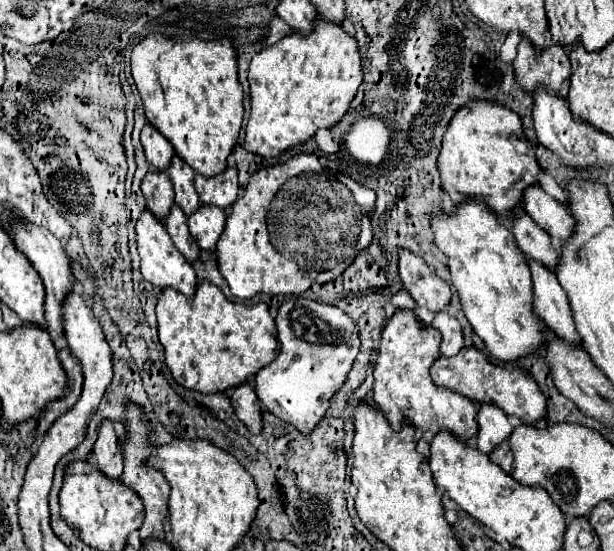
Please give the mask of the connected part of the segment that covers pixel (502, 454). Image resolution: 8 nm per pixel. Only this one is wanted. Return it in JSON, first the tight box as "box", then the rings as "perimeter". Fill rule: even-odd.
{"box":[489,440,513,472],"perimeter":[[[503,440],[503,444],[497,444],[497,446],[495,446],[495,450],[489,454],[489,458],[491,458],[491,462],[495,462],[495,464],[499,464],[501,468],[505,468],[507,472],[511,472],[513,452],[511,452],[511,448],[509,448],[507,440]]]}

